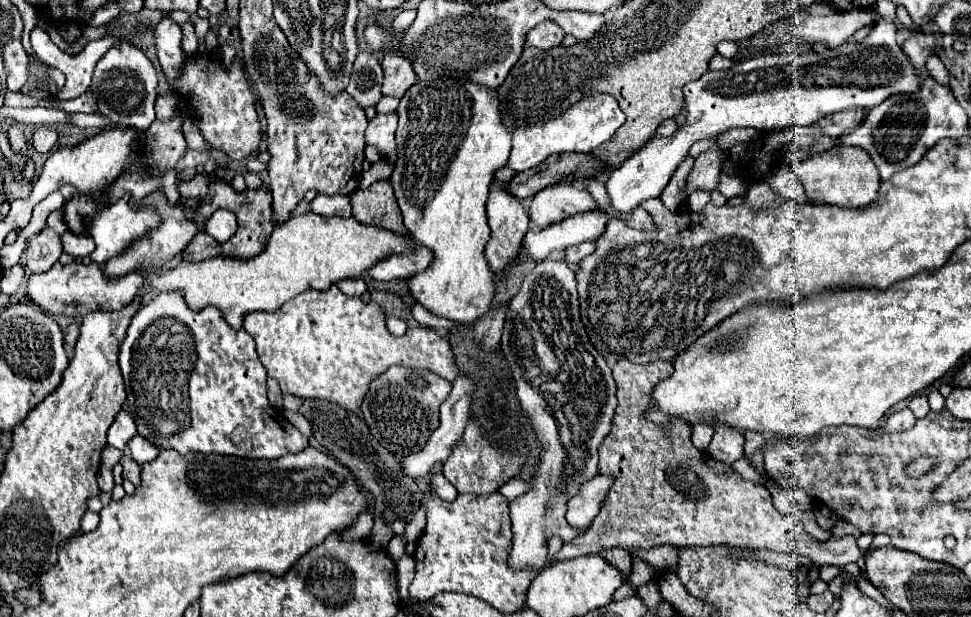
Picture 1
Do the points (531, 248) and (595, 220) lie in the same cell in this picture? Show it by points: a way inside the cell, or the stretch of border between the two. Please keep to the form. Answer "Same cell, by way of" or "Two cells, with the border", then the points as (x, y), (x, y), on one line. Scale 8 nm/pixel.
Same cell, by way of (563, 237)

